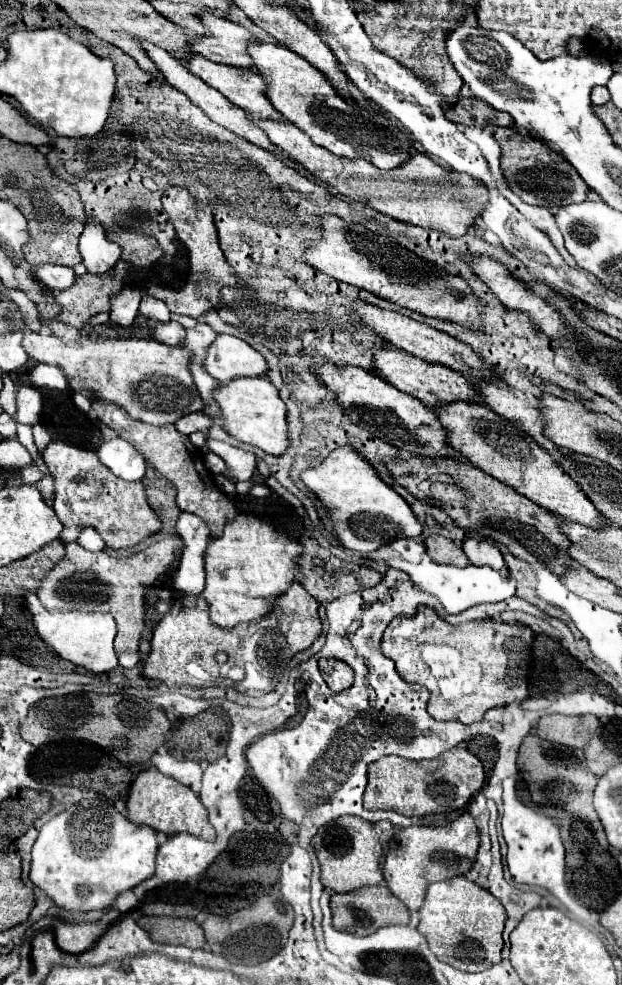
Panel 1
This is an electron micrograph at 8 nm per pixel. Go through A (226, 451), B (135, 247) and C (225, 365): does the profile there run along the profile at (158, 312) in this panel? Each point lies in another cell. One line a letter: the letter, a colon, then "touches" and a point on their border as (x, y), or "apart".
A: apart
B: apart
C: apart

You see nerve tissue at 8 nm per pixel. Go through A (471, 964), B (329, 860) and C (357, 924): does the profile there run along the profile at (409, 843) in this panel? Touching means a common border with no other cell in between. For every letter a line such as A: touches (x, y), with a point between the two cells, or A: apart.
A: touches (434, 882)
B: touches (383, 859)
C: touches (396, 896)

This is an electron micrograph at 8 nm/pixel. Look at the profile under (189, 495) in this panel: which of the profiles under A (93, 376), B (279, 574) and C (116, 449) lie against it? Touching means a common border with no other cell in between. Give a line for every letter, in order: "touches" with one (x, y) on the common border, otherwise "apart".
A: touches (130, 414)
B: touches (223, 527)
C: touches (135, 447)

